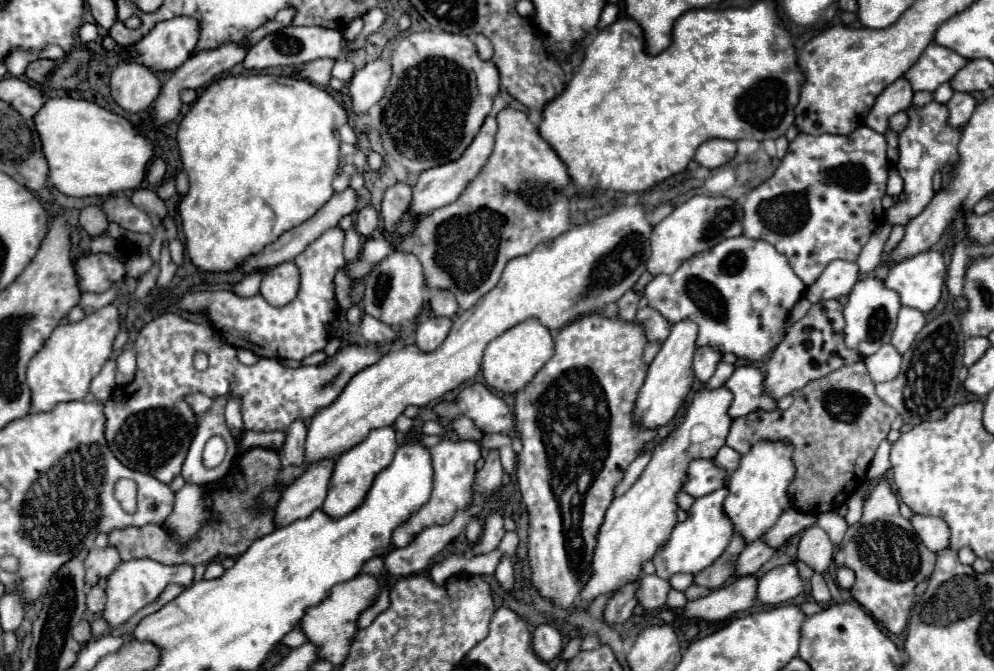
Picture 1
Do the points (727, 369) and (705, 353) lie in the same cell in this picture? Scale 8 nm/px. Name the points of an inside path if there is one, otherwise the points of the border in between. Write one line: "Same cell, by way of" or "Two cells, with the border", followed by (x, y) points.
Two cells, with the border (705, 385), (714, 376), (714, 373), (716, 372), (718, 365), (722, 361)

